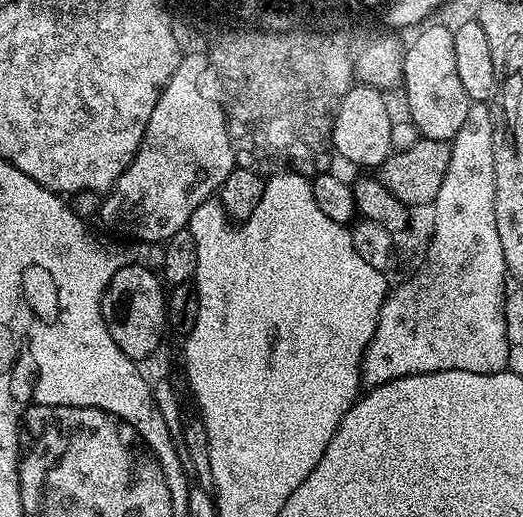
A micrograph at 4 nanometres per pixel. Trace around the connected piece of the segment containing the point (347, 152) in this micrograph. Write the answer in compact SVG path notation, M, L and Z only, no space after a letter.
M352 85L339 100L334 113L331 131L331 146L334 154L356 163L359 167L378 169L392 154L391 147L391 111L383 100L384 92L377 87Z

